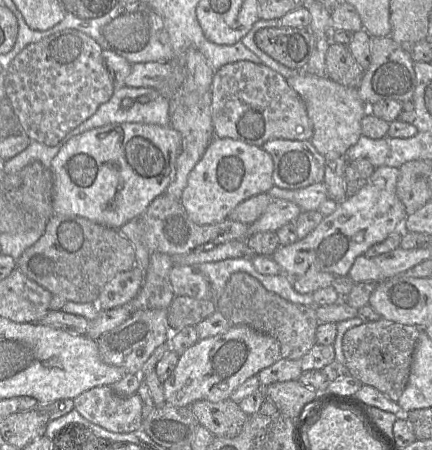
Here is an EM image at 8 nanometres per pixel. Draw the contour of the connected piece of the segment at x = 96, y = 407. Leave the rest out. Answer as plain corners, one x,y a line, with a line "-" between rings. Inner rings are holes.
110,386
91,388
73,399
74,409
93,424
115,433
142,428
142,400
135,393
120,396

